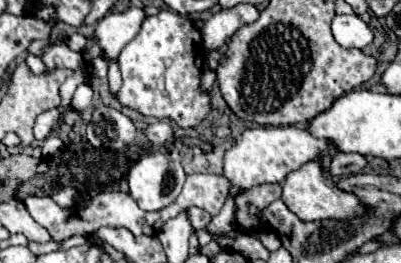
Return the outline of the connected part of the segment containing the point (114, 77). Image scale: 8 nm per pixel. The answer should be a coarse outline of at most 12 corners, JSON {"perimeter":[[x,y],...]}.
{"perimeter":[[105,51],[101,57],[109,65],[109,87],[117,93],[121,87],[121,71],[115,59]]}

